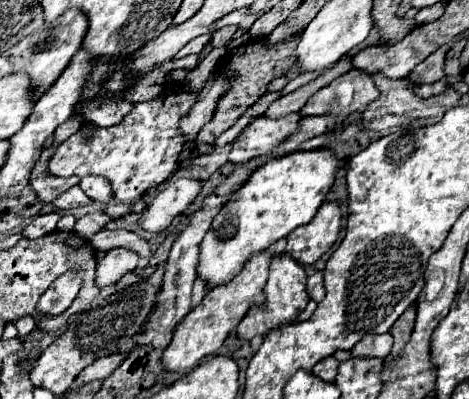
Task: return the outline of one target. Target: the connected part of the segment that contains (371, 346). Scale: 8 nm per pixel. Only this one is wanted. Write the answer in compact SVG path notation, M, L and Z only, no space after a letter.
M390 332L386 334L370 334L364 336L354 348L352 348L352 356L378 356L378 358L386 358L392 350L394 338Z

